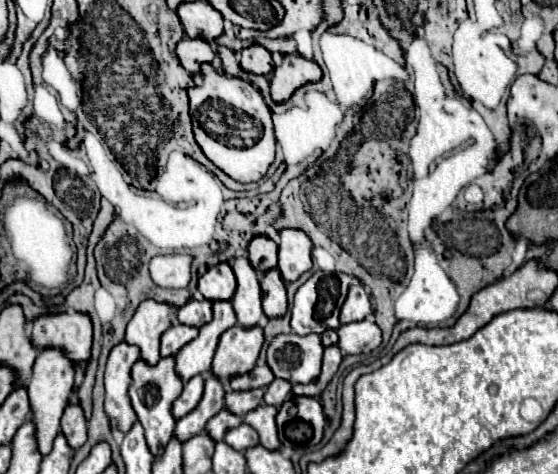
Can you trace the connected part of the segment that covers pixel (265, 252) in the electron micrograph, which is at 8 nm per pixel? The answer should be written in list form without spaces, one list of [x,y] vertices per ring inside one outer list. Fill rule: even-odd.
[[[256,236],[248,246],[248,260],[258,274],[274,270],[278,264],[278,246],[266,236]]]

